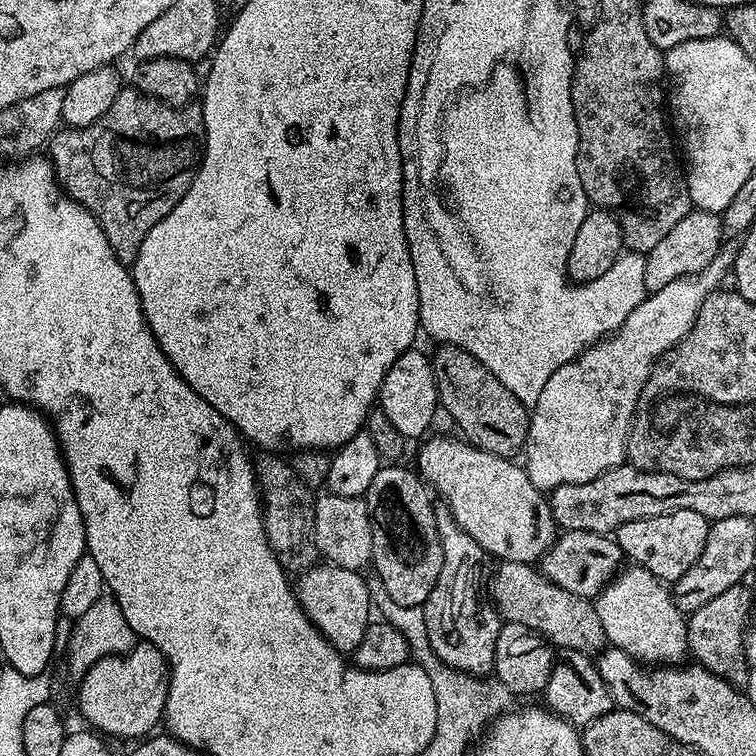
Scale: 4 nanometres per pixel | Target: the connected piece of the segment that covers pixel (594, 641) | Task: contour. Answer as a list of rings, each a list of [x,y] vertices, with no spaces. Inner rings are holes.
[[[509,560],[497,563],[490,577],[490,596],[496,611],[507,623],[521,624],[534,630],[557,649],[596,654],[605,647],[602,622],[593,601],[570,594],[570,590],[562,590],[562,586],[547,580],[539,567]]]

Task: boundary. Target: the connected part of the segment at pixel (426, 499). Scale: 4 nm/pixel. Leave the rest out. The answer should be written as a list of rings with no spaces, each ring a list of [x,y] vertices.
[[[382,466],[370,482],[366,499],[372,533],[374,550],[371,567],[375,575],[382,578],[382,586],[402,606],[419,608],[430,598],[438,574],[442,574],[442,542],[436,525],[436,508],[433,493],[415,471],[404,466]]]

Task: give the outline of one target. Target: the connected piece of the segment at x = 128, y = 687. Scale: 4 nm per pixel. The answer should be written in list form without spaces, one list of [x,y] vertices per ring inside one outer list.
[[[143,642],[133,644],[127,655],[102,658],[79,677],[80,712],[93,724],[89,725],[105,737],[147,737],[153,731],[151,728],[164,719],[169,671],[164,652],[158,650],[158,646]]]

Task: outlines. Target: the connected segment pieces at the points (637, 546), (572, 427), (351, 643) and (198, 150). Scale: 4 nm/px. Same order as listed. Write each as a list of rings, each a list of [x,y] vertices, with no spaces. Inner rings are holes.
[[[674,510],[645,520],[626,522],[614,533],[616,545],[633,565],[644,568],[663,582],[675,582],[698,562],[708,541],[709,520],[694,510]]]
[[[725,243],[714,262],[706,266],[706,270],[693,276],[676,278],[674,282],[662,286],[662,290],[645,295],[641,304],[630,310],[626,322],[622,322],[618,331],[592,345],[566,366],[554,370],[554,374],[550,374],[550,382],[542,386],[538,402],[531,405],[528,442],[522,449],[522,464],[535,488],[551,490],[567,484],[590,482],[598,478],[598,474],[625,463],[632,415],[636,413],[636,403],[650,378],[652,368],[665,352],[669,352],[679,340],[688,336],[688,332],[696,324],[698,310],[704,299],[717,291],[723,285],[720,283],[724,279],[729,279],[736,261],[736,250],[735,243]]]
[[[320,562],[317,563],[316,567],[299,573],[297,580],[300,581],[295,581],[294,584],[296,598],[304,607],[304,612],[310,618],[310,622],[339,652],[345,654],[355,653],[356,647],[362,642],[362,638],[374,616],[374,605],[368,593],[367,579],[360,572],[339,568],[337,564]]]
[[[124,86],[117,94],[114,104],[92,125],[81,128],[64,126],[53,132],[52,139],[46,145],[46,152],[52,161],[56,183],[83,208],[90,210],[90,214],[94,214],[94,218],[102,226],[110,246],[116,251],[117,258],[130,266],[136,261],[136,255],[142,246],[142,238],[146,238],[146,234],[150,234],[150,230],[154,230],[154,226],[158,226],[158,222],[162,222],[162,218],[166,218],[166,214],[170,214],[170,210],[174,210],[174,206],[178,206],[178,202],[184,197],[186,190],[190,190],[190,182],[194,182],[196,171],[204,160],[204,113],[199,103],[186,104],[183,108],[171,108],[168,104],[162,103],[161,100],[155,100],[153,96],[140,92],[135,86]]]

